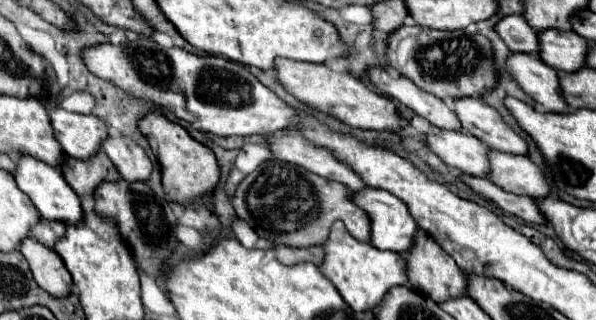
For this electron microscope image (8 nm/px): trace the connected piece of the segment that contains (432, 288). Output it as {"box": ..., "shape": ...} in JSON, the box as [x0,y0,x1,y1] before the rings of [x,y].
{"box":[405,228,467,302],"shape":[[[419,228],[415,234],[413,246],[405,256],[405,270],[407,270],[407,282],[417,292],[425,294],[427,298],[433,298],[435,302],[443,302],[455,296],[461,296],[467,292],[467,280],[463,270],[455,264],[455,260],[425,232]]]}

